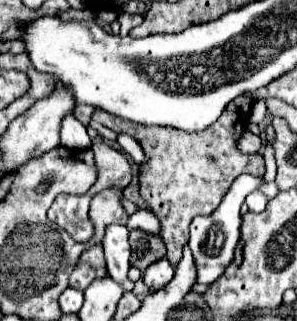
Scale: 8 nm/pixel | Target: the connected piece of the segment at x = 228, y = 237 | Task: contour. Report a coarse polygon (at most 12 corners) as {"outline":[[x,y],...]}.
{"outline":[[240,174],[212,212],[212,244],[198,240],[196,282],[224,274],[240,240],[240,206],[264,176]]}

